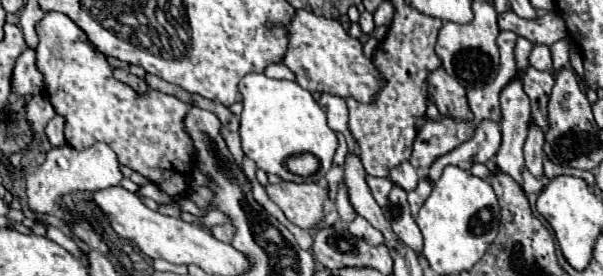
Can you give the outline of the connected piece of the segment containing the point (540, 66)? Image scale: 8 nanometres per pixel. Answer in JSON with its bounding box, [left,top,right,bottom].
[529,44,553,72]

